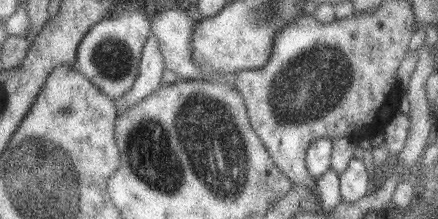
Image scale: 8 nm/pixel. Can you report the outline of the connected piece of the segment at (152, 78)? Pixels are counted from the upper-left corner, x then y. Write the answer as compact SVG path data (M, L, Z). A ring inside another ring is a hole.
M149 33L142 46L133 85L124 93L122 104L117 108L124 110L154 92L161 85L163 69L163 57L157 39Z

